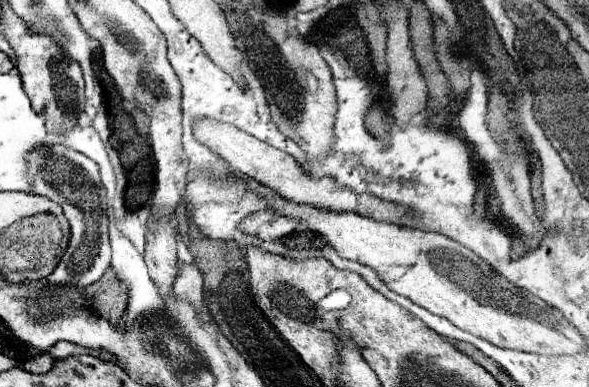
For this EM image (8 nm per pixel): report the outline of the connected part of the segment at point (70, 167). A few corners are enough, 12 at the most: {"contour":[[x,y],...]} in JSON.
{"contour":[[64,143],[28,153],[32,191],[62,205],[70,245],[48,281],[110,267],[98,165]]}

